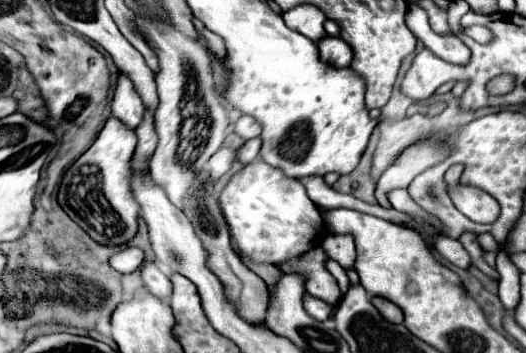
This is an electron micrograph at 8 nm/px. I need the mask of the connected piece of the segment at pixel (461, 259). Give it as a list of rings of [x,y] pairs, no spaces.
[[[437,236],[435,238],[435,250],[447,258],[449,262],[453,262],[455,266],[461,266],[461,268],[469,268],[471,264],[471,258],[467,254],[467,250],[461,246],[459,240],[453,240],[453,238],[447,238],[447,236]]]

